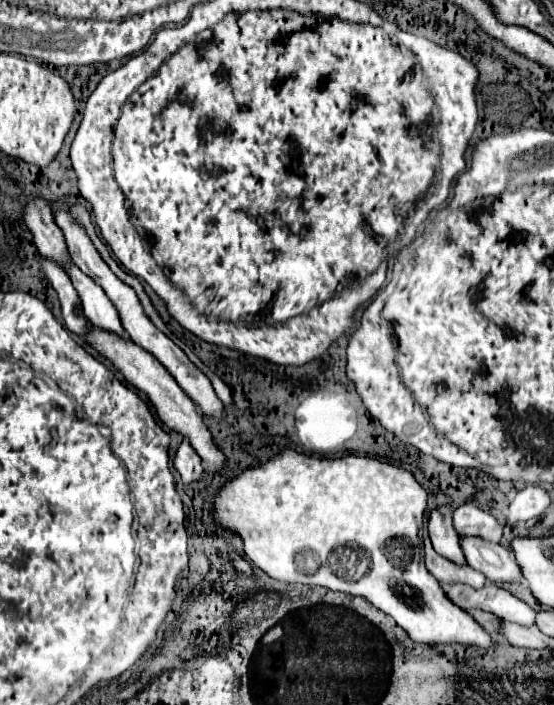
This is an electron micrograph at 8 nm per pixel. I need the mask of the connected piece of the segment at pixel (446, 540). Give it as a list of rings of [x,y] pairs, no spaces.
[[[439,507],[431,511],[429,515],[429,537],[433,543],[433,549],[443,555],[445,559],[457,563],[457,565],[467,565],[465,563],[465,553],[461,551],[459,537],[453,529],[451,523],[451,509],[449,507]]]

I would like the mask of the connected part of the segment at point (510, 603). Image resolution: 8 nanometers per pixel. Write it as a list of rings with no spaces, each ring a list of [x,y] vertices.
[[[487,583],[483,589],[471,589],[467,585],[443,585],[447,597],[459,605],[461,609],[483,609],[501,617],[503,621],[511,621],[523,627],[533,627],[537,611],[527,603],[513,597],[503,587]]]

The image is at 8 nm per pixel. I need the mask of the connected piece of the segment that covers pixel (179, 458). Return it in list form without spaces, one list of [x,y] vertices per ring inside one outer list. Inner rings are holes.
[[[183,441],[179,445],[179,451],[173,459],[173,465],[175,469],[179,471],[181,479],[183,479],[183,485],[191,485],[195,481],[201,479],[203,475],[203,467],[201,467],[201,459],[199,455],[193,451],[193,447],[189,445],[189,441]]]

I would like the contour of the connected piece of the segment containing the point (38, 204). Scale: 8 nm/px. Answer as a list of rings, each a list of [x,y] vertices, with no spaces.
[[[43,197],[23,201],[23,223],[33,233],[33,241],[41,255],[51,257],[59,265],[67,261],[65,239],[61,235],[61,229],[53,221],[51,205]]]

